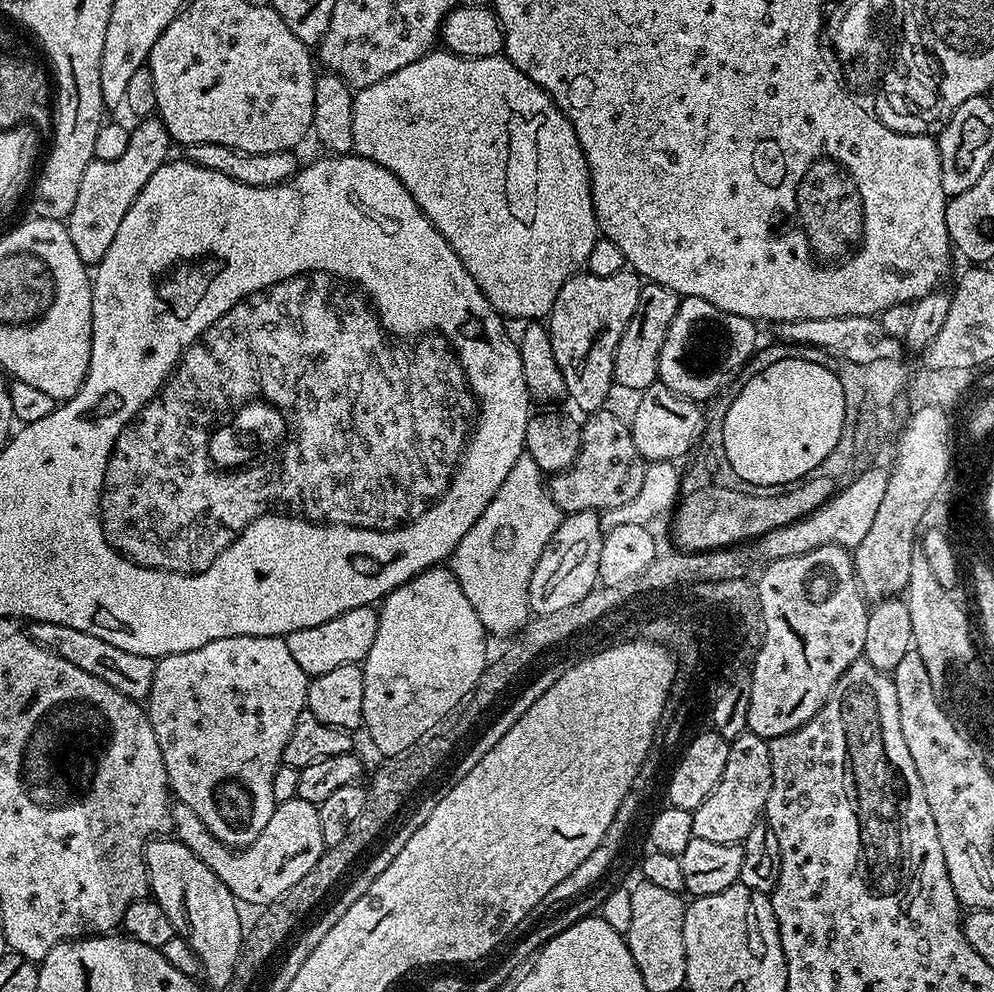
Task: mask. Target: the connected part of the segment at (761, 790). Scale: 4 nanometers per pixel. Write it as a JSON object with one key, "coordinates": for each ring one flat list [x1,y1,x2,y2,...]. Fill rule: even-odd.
{"coordinates":[[746,730,729,743,726,770,722,770,718,786,692,812,693,837,706,842,741,843,763,817,771,785,772,759,768,741]]}

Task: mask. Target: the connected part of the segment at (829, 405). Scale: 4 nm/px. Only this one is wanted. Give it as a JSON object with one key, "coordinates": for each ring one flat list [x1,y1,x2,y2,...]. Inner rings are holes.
{"coordinates":[[781,358,773,364,765,366,761,372,756,372,740,388,740,393,732,400,728,413,724,416,724,448,722,454,729,460,729,469,738,479,743,480,745,485,763,484,765,486,788,486,793,482,799,482,815,473,816,467,828,457,830,450,838,446,838,438,842,434,844,415,846,414,846,398,842,394,842,382,827,363,815,360,789,360]]}

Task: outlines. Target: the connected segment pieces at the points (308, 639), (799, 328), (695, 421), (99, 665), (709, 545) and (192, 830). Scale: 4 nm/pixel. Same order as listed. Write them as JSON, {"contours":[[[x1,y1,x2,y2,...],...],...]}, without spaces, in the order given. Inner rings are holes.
{"contours":[[[358,606,354,610,346,610,338,618,330,618,330,622,322,622,322,626,310,626,284,637,290,650,290,658,302,666,308,677,321,676,338,666,360,664,366,658,370,646,374,644,377,630,377,609,372,606]],[[843,316,842,318,810,318,789,320,779,325,784,342,791,342,809,348,822,348,829,357,849,360,855,364,869,364,879,360,896,360,899,357,901,341,887,336,876,316]],[[659,382,639,393,636,413,630,419,632,441,638,454,648,462,676,462,692,448,700,432,701,405,694,400,680,396,674,390]],[[33,620,27,625,26,631,34,642,66,658,66,662,74,662,78,670,86,670,86,674,94,674,94,678,102,678,107,684,114,686,114,690,128,692,129,689,137,688,140,694,144,694,152,685,154,664,149,657,118,650,118,646,110,646,110,642,102,642,102,638,94,638,94,634,82,634,82,630,70,630,70,626,58,626,54,622]],[[765,490,762,494,749,496,732,496,732,492,700,492,700,496,692,496,688,504,675,505,676,513,672,516,672,540,677,549,685,552,711,552,713,549,725,549,739,545,754,538,761,538,767,532,778,530,776,524,776,500,788,500,787,490]],[[299,798,277,803,266,830,253,844,247,845,239,856,239,851,225,846,210,834,207,826,190,810,190,806,176,802,172,804,172,828,175,839,180,840,226,887,236,895,241,905,275,905,290,890,290,886,302,882,310,870,314,870,325,859,326,845,322,838,322,822,317,805]]]}

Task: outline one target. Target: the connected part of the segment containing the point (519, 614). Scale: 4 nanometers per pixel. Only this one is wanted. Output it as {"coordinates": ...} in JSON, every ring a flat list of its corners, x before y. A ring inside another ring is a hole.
{"coordinates":[[527,452,519,453,502,485,499,486,494,497,466,535,460,539,459,545,452,555,456,579,462,586,466,598,470,599,471,606,478,614,485,631,493,637,495,637,494,635,506,636,510,633,513,635,527,623,530,616,529,580,532,577,533,568,562,519,562,513,554,506,543,477,542,480,540,477,542,477,542,471,534,458],[470,559,474,560,475,564,466,565,466,560]]}

